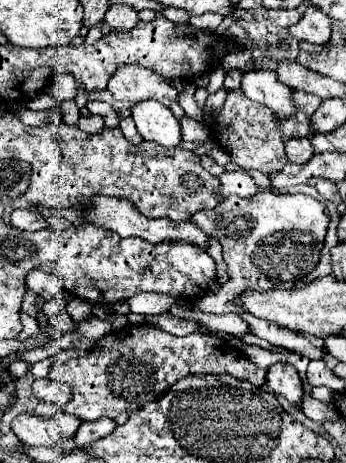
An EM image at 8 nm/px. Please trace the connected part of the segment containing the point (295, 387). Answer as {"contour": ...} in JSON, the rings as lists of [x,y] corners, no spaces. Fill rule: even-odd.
{"contour":[[[272,364],[266,376],[266,386],[270,388],[272,394],[284,396],[290,404],[300,406],[302,396],[304,396],[304,386],[302,380],[292,364]]]}

